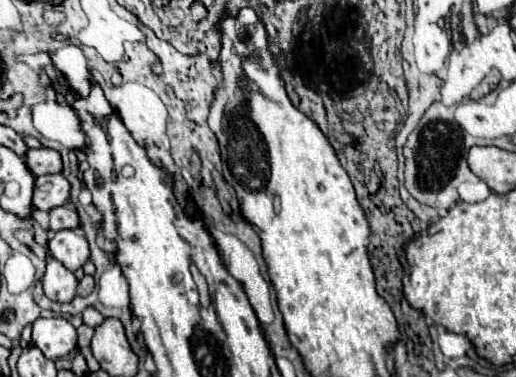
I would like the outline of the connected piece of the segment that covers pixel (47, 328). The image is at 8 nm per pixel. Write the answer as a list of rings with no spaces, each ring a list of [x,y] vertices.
[[[64,317],[36,319],[32,325],[32,343],[52,361],[66,357],[76,345],[76,329]]]

